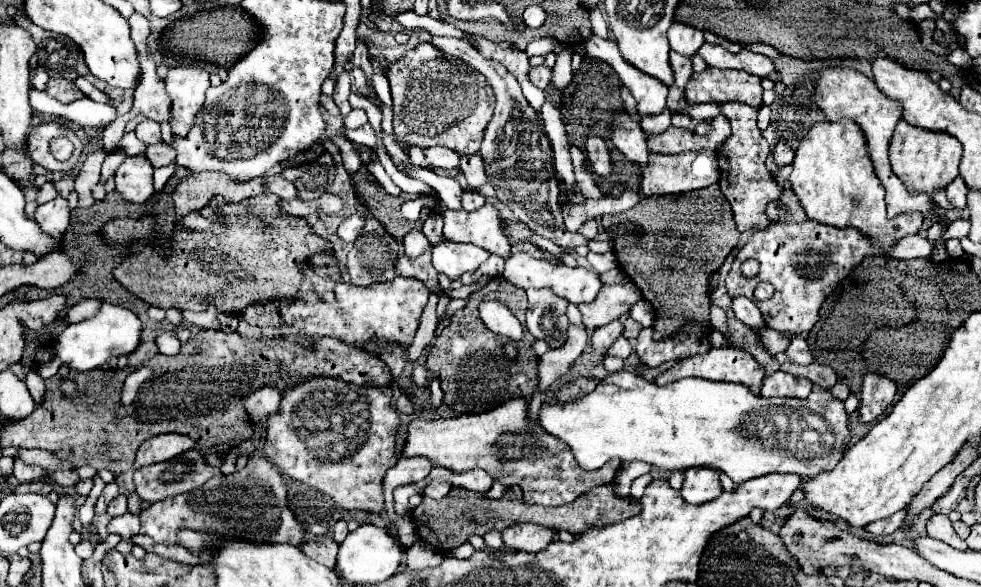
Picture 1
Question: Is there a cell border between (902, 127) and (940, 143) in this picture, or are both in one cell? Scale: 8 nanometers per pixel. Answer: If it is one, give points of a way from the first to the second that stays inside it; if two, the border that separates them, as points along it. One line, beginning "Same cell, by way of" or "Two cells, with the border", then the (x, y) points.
Same cell, by way of (941, 142)

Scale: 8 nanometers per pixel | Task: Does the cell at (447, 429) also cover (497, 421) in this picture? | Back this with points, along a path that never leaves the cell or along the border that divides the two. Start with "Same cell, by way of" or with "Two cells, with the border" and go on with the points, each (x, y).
Same cell, by way of (475, 428)

